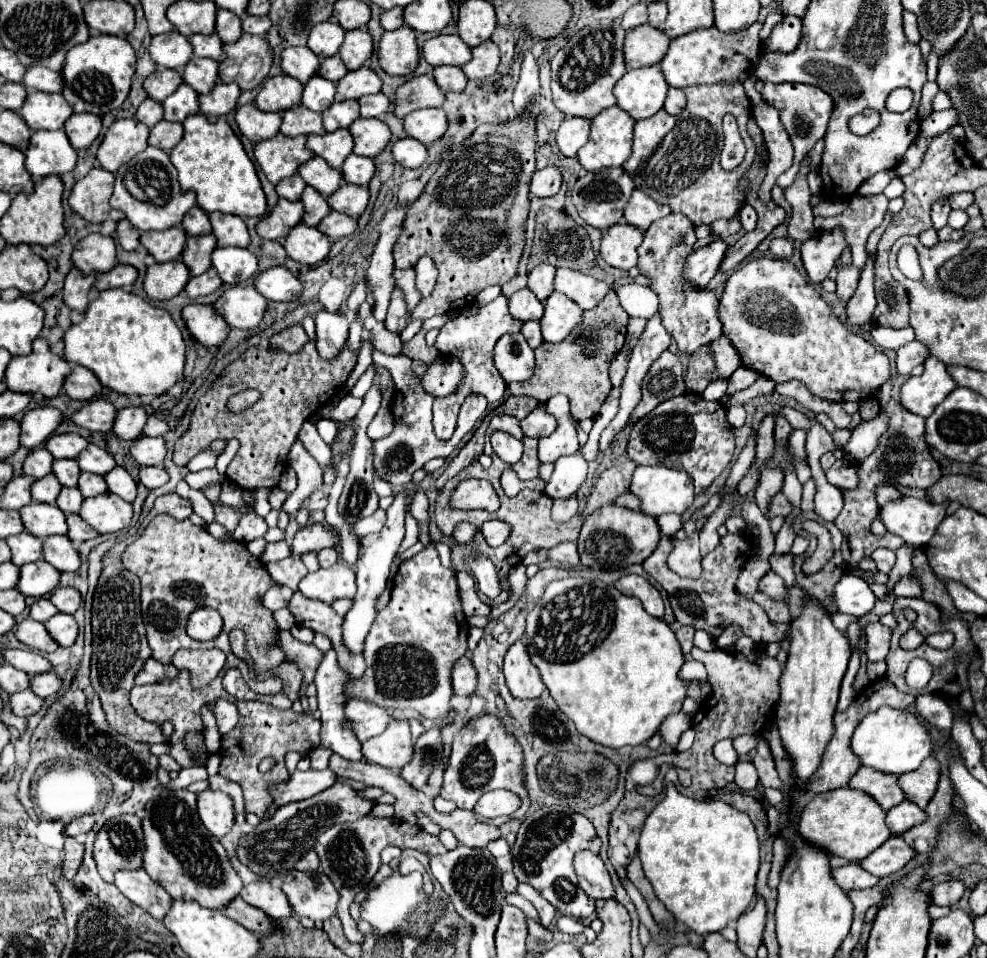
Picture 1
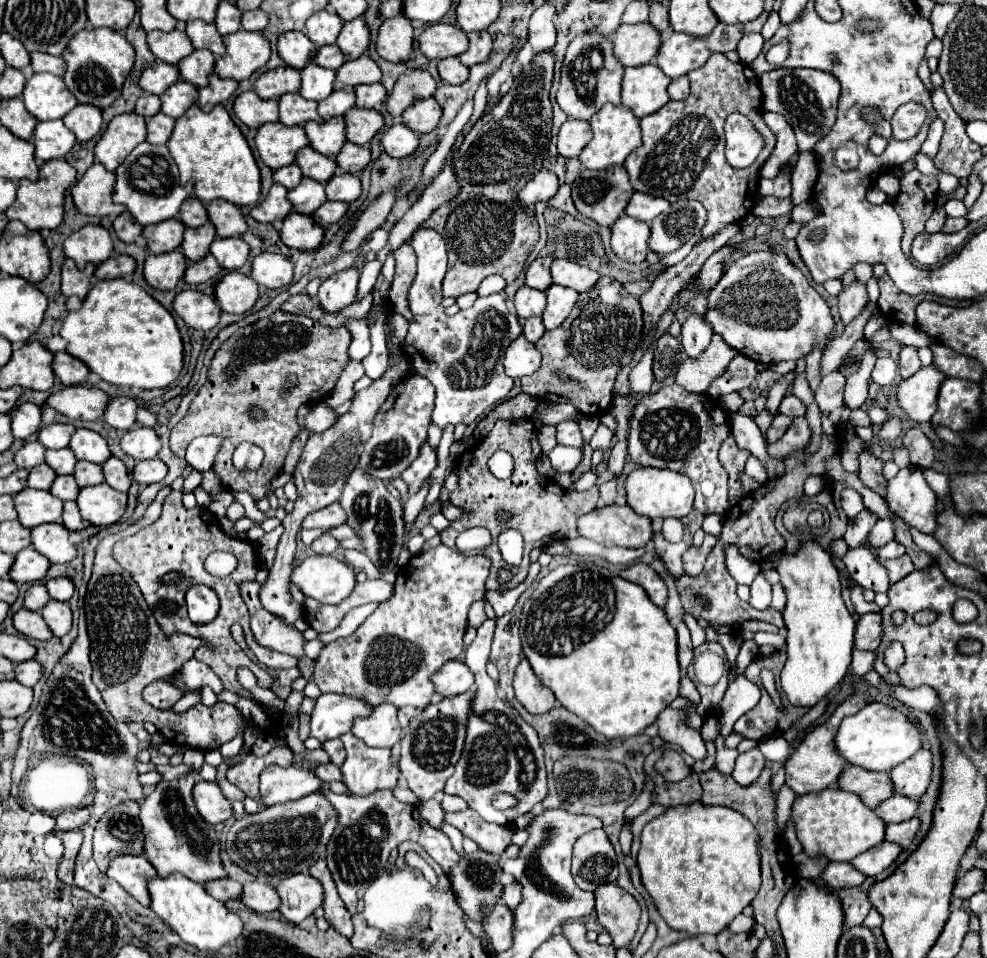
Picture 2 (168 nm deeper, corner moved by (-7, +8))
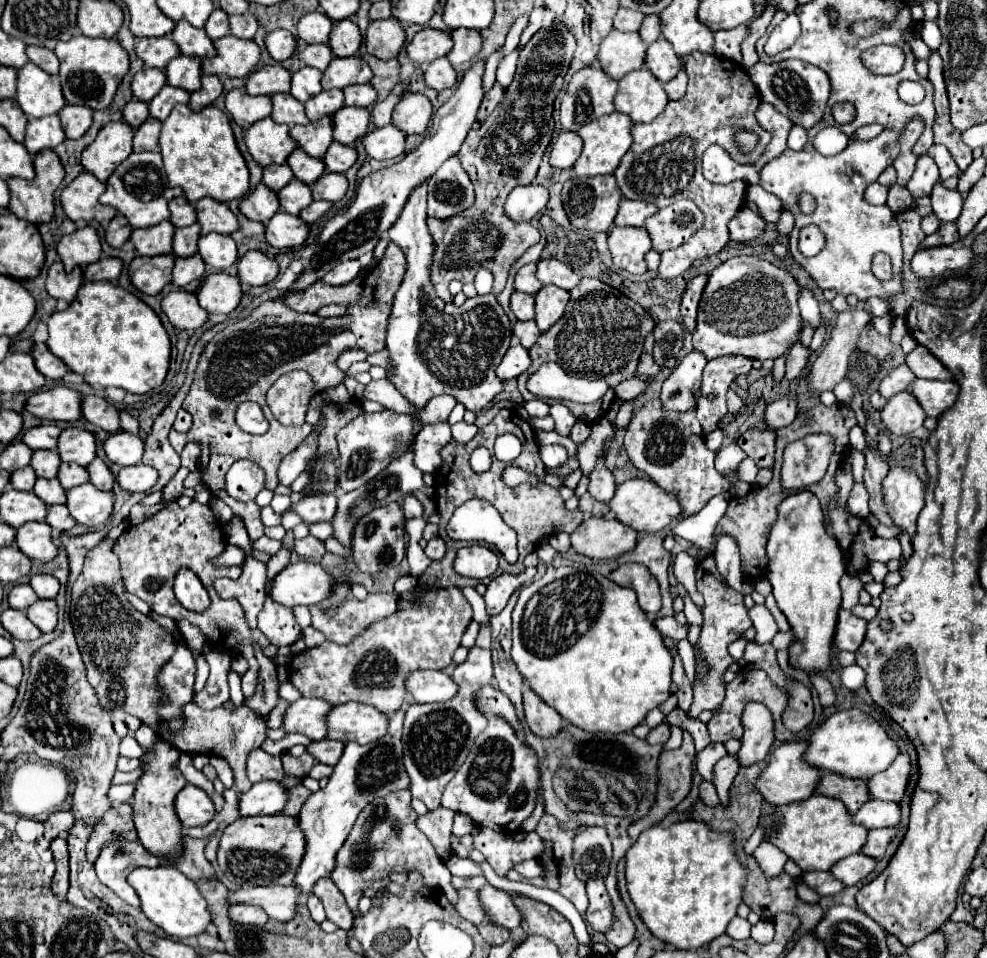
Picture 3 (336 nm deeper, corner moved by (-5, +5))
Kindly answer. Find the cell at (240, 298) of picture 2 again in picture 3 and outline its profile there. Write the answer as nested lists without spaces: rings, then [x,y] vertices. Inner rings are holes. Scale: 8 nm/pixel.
[[[212,273],[208,275],[200,289],[196,291],[200,307],[208,313],[232,313],[244,295],[244,289],[240,285],[238,277],[232,277],[228,273]]]

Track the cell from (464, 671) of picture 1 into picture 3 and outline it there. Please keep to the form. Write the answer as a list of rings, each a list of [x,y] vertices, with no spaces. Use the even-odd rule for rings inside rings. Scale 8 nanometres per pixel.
[[[414,671],[406,681],[416,703],[440,703],[456,695],[454,679],[444,671]]]

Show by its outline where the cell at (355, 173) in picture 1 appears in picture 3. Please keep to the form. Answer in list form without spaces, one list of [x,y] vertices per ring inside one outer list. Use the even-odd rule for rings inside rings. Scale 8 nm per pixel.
[[[332,143],[324,155],[324,165],[332,173],[346,173],[358,159],[358,153],[354,147],[342,145],[342,143]]]

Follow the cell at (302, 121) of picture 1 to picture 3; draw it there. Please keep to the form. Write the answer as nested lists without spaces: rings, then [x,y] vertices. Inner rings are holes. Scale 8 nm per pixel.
[[[288,93],[272,95],[272,103],[274,103],[272,119],[276,123],[284,123],[284,125],[296,125],[296,123],[304,125],[304,123],[310,123],[310,119],[304,113],[304,105],[298,99],[294,99],[292,95],[288,95]]]

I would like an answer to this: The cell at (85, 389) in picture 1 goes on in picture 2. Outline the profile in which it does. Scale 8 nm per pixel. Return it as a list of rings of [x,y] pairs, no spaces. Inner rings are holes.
[[[56,352],[56,354],[54,354],[52,370],[54,370],[54,374],[60,378],[60,382],[62,382],[64,386],[84,384],[86,376],[90,374],[90,370],[86,368],[86,364],[78,362],[78,358],[68,356],[66,352]]]

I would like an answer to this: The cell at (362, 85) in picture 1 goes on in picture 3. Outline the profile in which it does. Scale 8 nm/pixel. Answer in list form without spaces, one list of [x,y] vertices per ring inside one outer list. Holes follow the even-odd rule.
[[[334,57],[330,67],[324,71],[322,77],[322,87],[324,89],[344,89],[348,85],[356,85],[356,83],[370,83],[372,79],[372,69],[370,65],[360,57]]]

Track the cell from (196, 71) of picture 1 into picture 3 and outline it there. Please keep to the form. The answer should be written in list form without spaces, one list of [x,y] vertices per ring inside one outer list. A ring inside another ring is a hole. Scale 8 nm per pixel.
[[[180,55],[172,59],[166,67],[166,79],[172,87],[180,87],[186,91],[200,89],[200,77],[202,77],[202,61],[200,57],[188,57]]]

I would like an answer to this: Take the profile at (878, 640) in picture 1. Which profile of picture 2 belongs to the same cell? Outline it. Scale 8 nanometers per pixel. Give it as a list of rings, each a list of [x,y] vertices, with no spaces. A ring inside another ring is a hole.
[[[862,614],[856,622],[854,648],[858,650],[876,650],[882,636],[882,618],[880,614]]]

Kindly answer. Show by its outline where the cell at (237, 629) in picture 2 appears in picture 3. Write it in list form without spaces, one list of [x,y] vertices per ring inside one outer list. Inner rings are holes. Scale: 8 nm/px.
[[[254,645],[254,653],[260,665],[260,675],[258,675],[258,689],[252,699],[246,699],[244,705],[252,707],[254,711],[260,711],[262,715],[268,715],[276,703],[278,703],[278,673],[276,673],[276,663],[272,663],[268,657],[262,655],[262,649]]]

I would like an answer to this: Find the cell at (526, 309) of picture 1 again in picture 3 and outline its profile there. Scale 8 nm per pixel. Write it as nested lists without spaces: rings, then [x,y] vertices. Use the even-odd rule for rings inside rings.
[[[514,291],[512,297],[510,297],[510,307],[512,307],[512,313],[516,315],[516,319],[520,321],[528,321],[528,319],[534,319],[536,311],[534,311],[534,297],[528,295],[528,293],[518,293]]]

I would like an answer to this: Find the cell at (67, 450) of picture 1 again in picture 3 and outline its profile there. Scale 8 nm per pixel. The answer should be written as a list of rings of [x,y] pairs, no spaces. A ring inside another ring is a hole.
[[[40,425],[40,427],[28,429],[24,433],[22,441],[32,450],[56,449],[60,433],[62,433],[62,429],[58,425]]]

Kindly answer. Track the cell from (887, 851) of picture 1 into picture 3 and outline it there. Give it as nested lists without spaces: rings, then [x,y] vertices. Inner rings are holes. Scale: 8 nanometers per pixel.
[[[854,853],[850,857],[844,857],[840,863],[836,863],[830,871],[836,879],[840,879],[844,885],[856,885],[858,881],[862,881],[864,877],[868,877],[876,867],[876,859],[862,855],[862,853]]]

